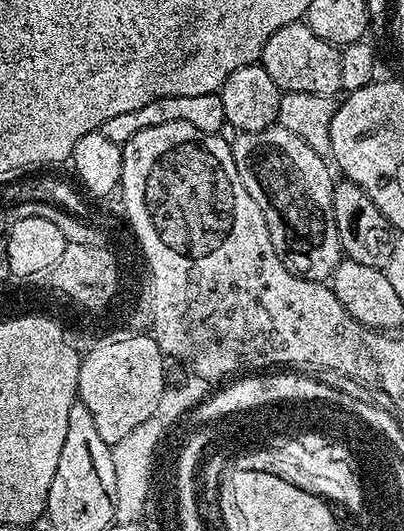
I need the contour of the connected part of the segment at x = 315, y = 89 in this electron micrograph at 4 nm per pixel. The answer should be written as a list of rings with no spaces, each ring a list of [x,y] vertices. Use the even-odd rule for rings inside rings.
[[[303,21],[288,23],[261,45],[260,64],[267,69],[267,77],[275,81],[275,85],[282,93],[319,93],[320,95],[336,96],[341,91],[339,81],[340,50],[332,43],[323,41],[323,37],[315,37],[311,29]]]

